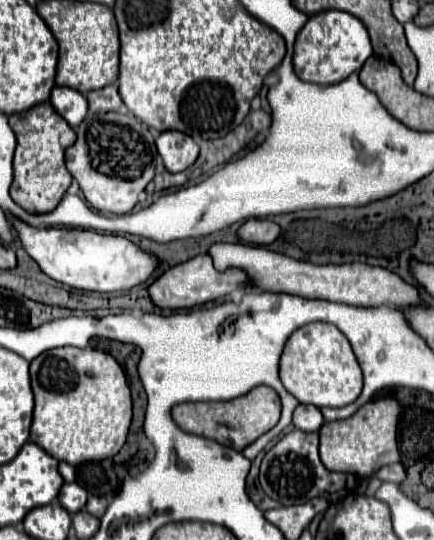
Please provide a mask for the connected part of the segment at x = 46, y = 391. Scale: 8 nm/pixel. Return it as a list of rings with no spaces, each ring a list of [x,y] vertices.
[[[71,346],[47,350],[31,362],[31,386],[35,394],[35,412],[29,440],[41,446],[47,454],[77,466],[83,462],[99,462],[111,458],[123,448],[131,426],[133,402],[125,372],[111,354],[93,348]]]

